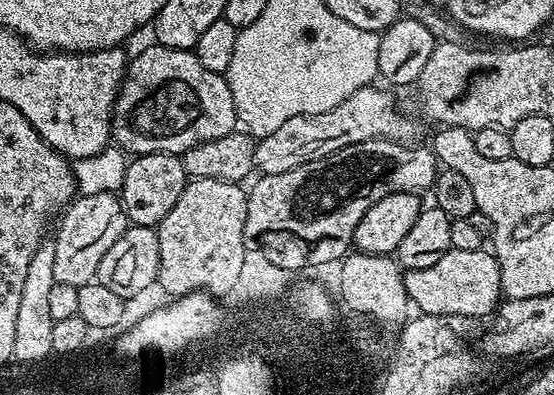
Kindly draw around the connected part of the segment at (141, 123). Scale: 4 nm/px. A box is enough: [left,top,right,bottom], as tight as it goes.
[110,43,236,155]

